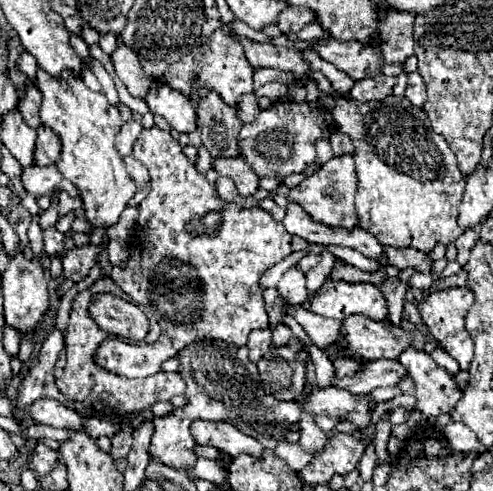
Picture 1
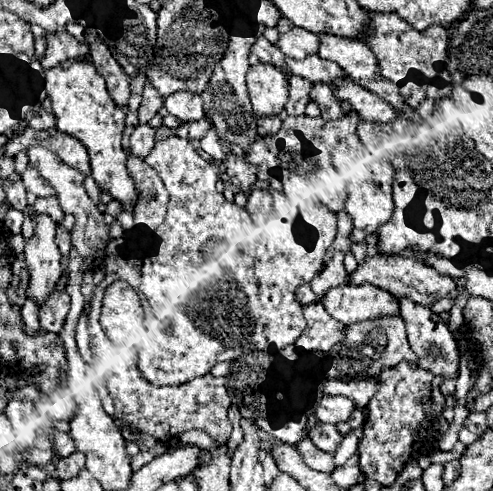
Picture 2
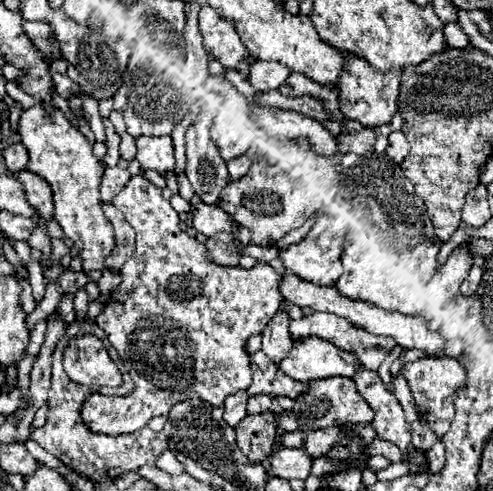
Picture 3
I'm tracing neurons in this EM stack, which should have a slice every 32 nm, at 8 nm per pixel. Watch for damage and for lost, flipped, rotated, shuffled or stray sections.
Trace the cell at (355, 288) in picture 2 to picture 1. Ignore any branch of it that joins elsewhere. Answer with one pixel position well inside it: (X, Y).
(335, 299)

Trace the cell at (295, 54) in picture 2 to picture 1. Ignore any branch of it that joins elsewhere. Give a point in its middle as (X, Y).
(292, 20)

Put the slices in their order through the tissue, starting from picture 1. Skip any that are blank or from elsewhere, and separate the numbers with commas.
1, 3, 2

